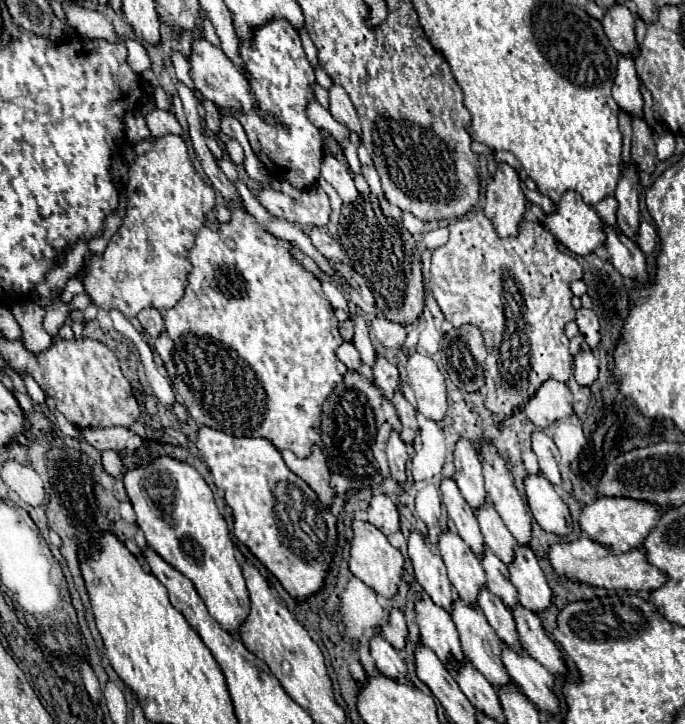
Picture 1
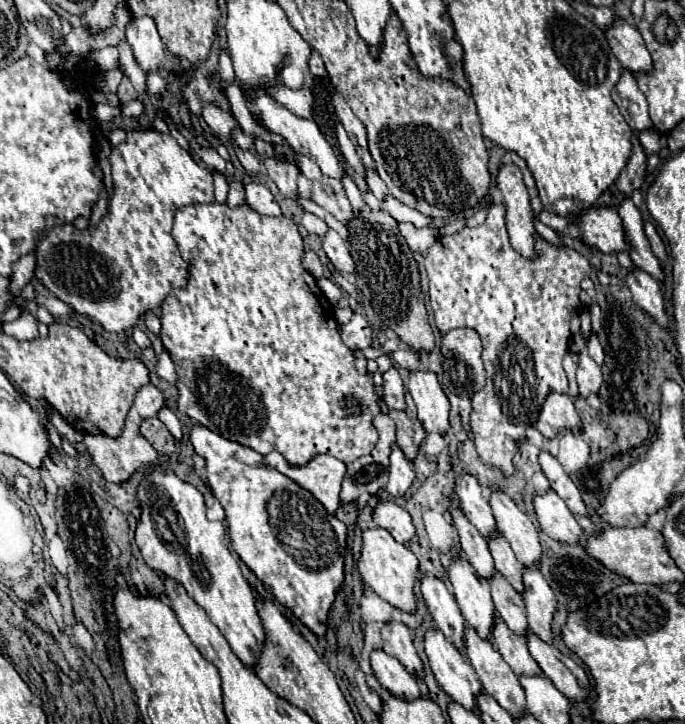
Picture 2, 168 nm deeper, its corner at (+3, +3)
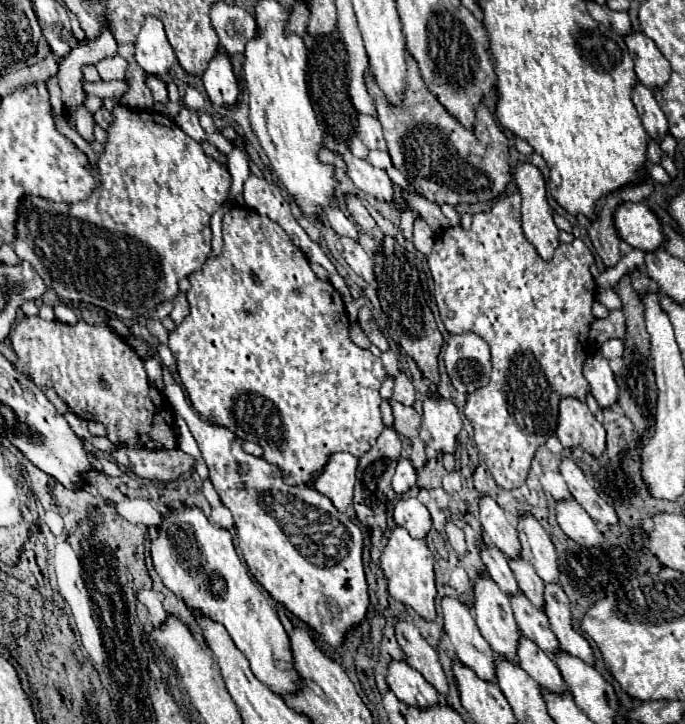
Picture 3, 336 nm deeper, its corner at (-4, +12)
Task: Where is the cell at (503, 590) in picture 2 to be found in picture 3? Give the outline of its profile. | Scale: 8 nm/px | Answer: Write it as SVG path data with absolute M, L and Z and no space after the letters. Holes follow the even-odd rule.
M522 592L512 596L510 602L512 602L512 610L514 610L514 616L522 634L528 640L532 640L538 648L542 648L546 654L560 652L560 644L554 632L550 630L550 622L544 612L534 608L534 604L530 604L530 600L526 600Z

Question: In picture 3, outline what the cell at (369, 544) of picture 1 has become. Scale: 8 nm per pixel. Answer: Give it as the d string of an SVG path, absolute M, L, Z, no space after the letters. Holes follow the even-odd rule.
M394 528L386 550L380 560L380 568L388 578L388 590L390 596L406 606L410 606L416 614L420 614L424 620L434 620L436 618L436 584L434 584L434 554L426 546L424 540L412 538L404 528Z

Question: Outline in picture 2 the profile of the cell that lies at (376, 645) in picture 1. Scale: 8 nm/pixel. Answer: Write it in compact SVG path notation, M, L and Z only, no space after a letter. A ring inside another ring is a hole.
M375 649L371 653L371 669L373 669L377 681L393 695L403 697L403 699L421 697L417 679L413 675L409 675L407 669L395 657L385 653L383 649Z

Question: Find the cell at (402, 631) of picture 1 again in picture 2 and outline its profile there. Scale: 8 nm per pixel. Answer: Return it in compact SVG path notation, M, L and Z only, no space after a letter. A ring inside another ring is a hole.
M391 621L391 623L385 625L385 629L387 631L383 631L383 637L385 637L385 641L391 647L389 653L393 657L397 657L411 675L423 677L423 665L421 665L421 659L419 659L415 647L413 647L411 631L407 629L407 625Z

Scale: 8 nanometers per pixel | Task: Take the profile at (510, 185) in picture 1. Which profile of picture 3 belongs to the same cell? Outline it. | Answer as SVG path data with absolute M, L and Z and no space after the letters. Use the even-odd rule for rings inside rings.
M534 164L516 168L516 184L522 194L522 228L544 260L550 260L558 246L558 228L546 198L546 182Z

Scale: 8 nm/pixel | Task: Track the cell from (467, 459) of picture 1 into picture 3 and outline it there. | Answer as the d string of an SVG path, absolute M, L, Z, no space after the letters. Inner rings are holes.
M484 496L480 502L480 520L488 544L502 550L508 558L520 556L520 540L516 526L508 520L502 508L488 496Z

